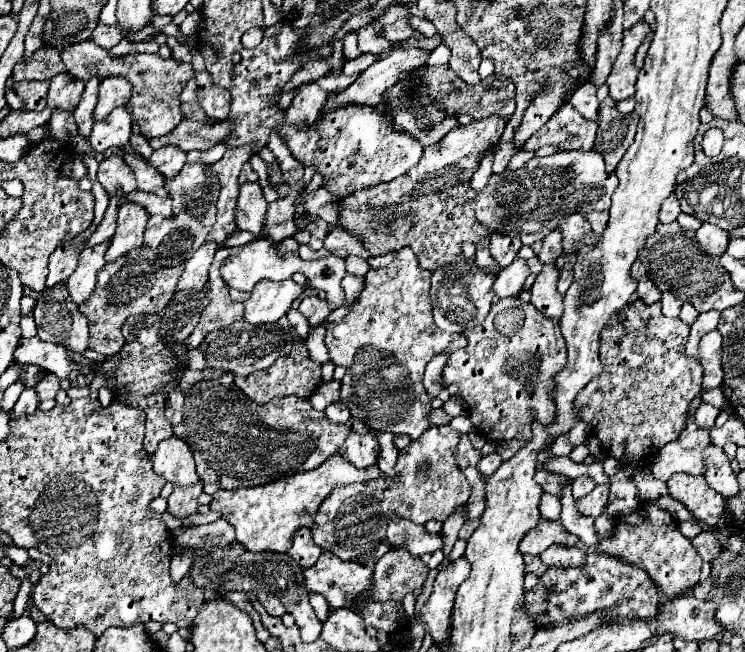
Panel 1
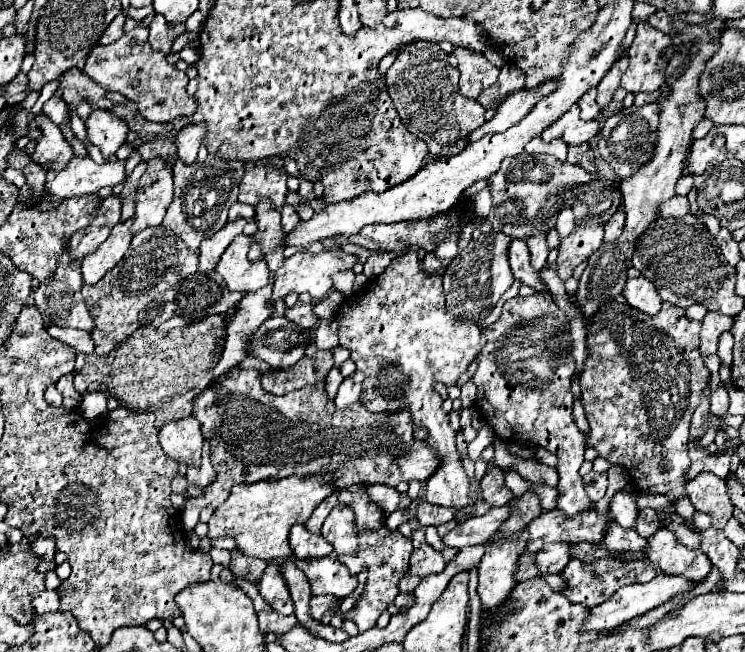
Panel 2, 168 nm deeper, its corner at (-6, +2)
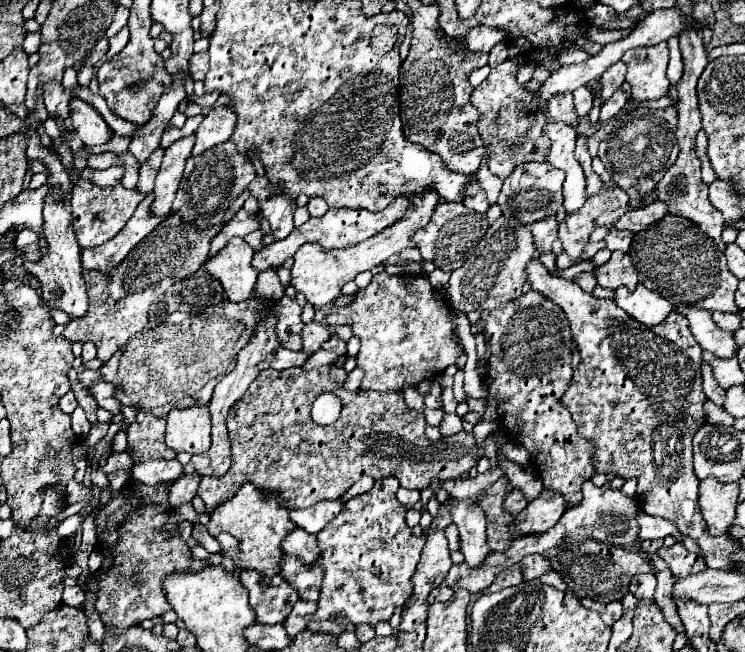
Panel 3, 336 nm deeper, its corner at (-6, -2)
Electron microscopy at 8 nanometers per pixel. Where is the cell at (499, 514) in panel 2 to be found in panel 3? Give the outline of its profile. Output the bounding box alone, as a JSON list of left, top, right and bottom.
[514,488,568,534]

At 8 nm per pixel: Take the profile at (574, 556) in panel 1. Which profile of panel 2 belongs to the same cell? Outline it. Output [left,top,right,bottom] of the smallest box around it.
[536,542,572,574]

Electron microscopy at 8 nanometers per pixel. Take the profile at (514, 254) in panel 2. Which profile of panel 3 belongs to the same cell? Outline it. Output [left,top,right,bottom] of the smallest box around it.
[526,260,706,547]

